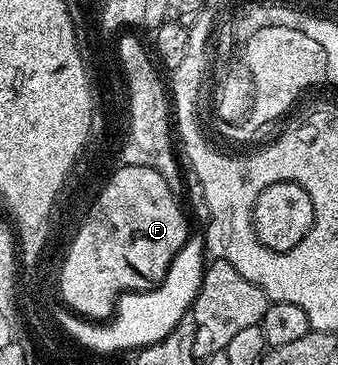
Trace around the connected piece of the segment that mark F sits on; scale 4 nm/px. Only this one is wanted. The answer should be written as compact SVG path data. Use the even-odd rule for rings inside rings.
M152 167L115 168L110 174L108 184L105 196L102 196L102 201L98 201L89 224L86 224L74 245L63 278L66 297L94 319L109 318L122 294L141 293L144 289L156 288L188 236L186 217L178 206L179 198L170 190L168 183L164 183L164 178L152 171Z

